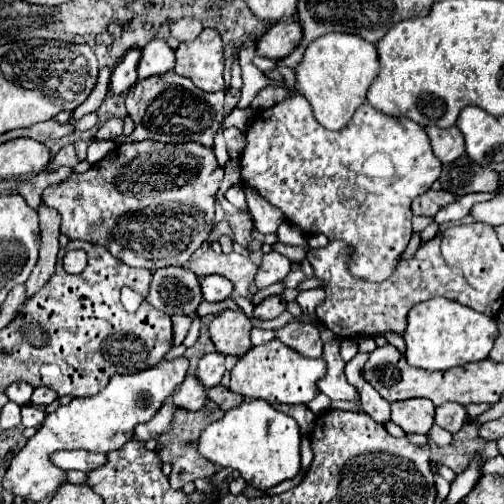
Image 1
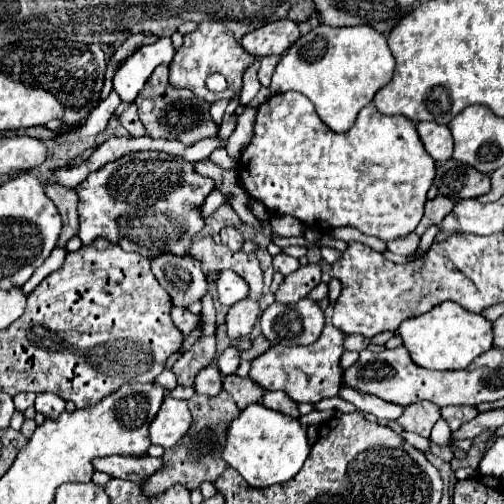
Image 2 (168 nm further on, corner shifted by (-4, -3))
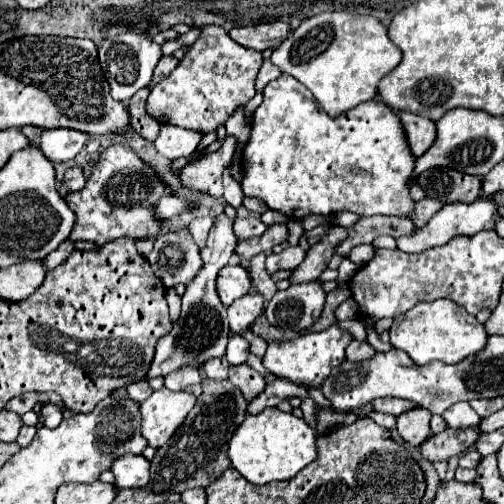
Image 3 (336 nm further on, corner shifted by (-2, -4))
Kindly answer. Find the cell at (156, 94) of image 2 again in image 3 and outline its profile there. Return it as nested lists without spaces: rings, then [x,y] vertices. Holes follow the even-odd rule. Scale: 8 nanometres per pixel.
[[[163,56],[155,68],[155,74],[153,74],[153,80],[149,86],[155,86],[157,82],[161,82],[163,78],[166,78],[177,66],[177,58],[175,56]]]

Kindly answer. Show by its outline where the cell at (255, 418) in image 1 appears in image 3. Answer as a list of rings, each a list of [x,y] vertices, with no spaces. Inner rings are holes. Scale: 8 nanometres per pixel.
[[[267,408],[255,416],[247,414],[229,442],[229,458],[231,458],[231,466],[239,470],[239,474],[247,478],[251,484],[261,486],[273,480],[291,480],[297,472],[301,472],[307,464],[311,464],[317,458],[315,430],[303,418],[297,418],[289,412],[281,412],[279,408]]]

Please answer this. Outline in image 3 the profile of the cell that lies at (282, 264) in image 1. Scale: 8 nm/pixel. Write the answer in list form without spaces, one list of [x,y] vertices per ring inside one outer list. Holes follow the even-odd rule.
[[[287,246],[281,252],[267,256],[267,272],[273,274],[279,268],[295,268],[305,260],[305,250],[301,246]]]

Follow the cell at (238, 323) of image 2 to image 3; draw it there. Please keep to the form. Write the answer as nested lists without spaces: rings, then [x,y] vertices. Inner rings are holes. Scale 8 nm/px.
[[[257,292],[245,294],[229,306],[229,328],[233,332],[243,332],[259,314],[263,314],[263,296]]]

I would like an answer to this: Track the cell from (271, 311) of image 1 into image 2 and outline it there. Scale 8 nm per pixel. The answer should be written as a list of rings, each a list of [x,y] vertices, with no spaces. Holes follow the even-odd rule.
[[[305,265],[299,267],[299,271],[291,273],[285,277],[285,281],[281,283],[281,287],[275,293],[275,301],[277,303],[297,303],[299,299],[307,297],[307,293],[321,281],[321,269],[319,265]]]

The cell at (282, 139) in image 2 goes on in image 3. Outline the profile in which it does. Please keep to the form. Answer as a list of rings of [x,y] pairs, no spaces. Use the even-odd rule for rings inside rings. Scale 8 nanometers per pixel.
[[[281,74],[265,86],[263,102],[253,114],[251,138],[243,148],[241,188],[245,196],[265,200],[271,210],[279,210],[293,220],[301,220],[309,214],[329,216],[343,210],[357,212],[359,216],[409,216],[413,200],[407,180],[413,176],[415,156],[409,152],[399,116],[381,100],[367,100],[351,112],[345,112],[345,116],[331,118],[319,108],[315,98],[305,92],[309,90],[289,74]]]

